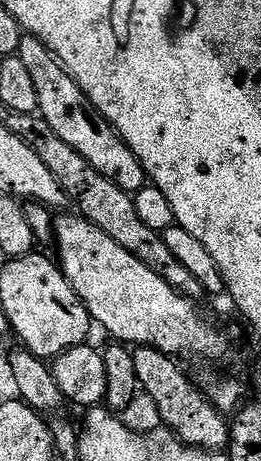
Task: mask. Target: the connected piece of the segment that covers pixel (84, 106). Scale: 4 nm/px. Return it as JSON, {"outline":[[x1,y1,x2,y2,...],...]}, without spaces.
{"outline":[[26,34,20,42,17,57,28,70,36,88,37,115,48,122,48,126,52,126,55,134,64,138,64,142,68,142,68,146,72,146,72,150,76,150,76,154,80,154,80,158,84,158,84,162,92,166,92,170,104,174,104,178,108,178,112,186,120,186,120,190,131,194,146,187,146,171,136,154,132,154,118,131,94,109,84,90,80,90,72,74,68,74,68,70,54,57,52,50,48,50,48,46,40,42,40,38]]}

